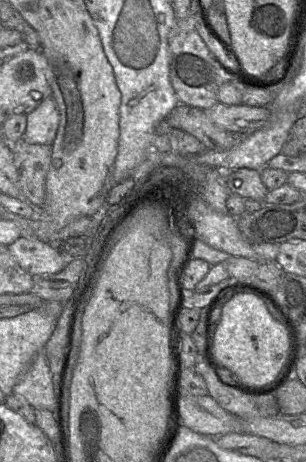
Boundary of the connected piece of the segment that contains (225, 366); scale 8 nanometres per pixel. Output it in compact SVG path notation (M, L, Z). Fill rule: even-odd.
M239 293L220 307L215 317L220 321L213 339L213 364L250 388L272 382L286 361L289 338L285 326L271 315L263 299L252 293Z

